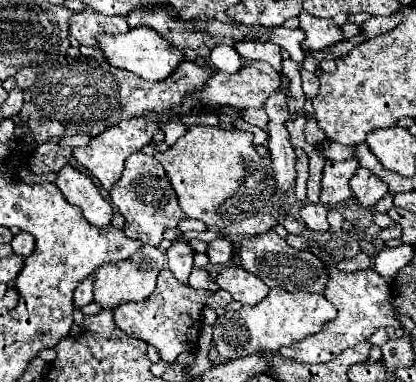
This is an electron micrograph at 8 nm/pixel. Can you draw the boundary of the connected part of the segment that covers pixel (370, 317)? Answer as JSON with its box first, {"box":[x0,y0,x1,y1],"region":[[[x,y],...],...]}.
{"box":[280,243,400,363],"region":[[[308,243],[308,251],[314,253],[328,271],[328,283],[324,289],[324,297],[328,301],[332,301],[338,307],[338,317],[334,321],[330,321],[328,325],[324,325],[324,329],[320,333],[314,333],[294,345],[282,347],[280,355],[300,361],[300,363],[328,363],[334,357],[338,357],[338,353],[342,353],[348,347],[356,347],[358,343],[366,341],[376,329],[382,327],[400,327],[400,319],[398,319],[398,309],[392,305],[392,295],[390,295],[390,285],[376,273],[370,269],[364,271],[354,271],[354,273],[346,273],[340,271],[336,267],[336,261],[332,261],[326,251],[322,251],[316,243]]]}

